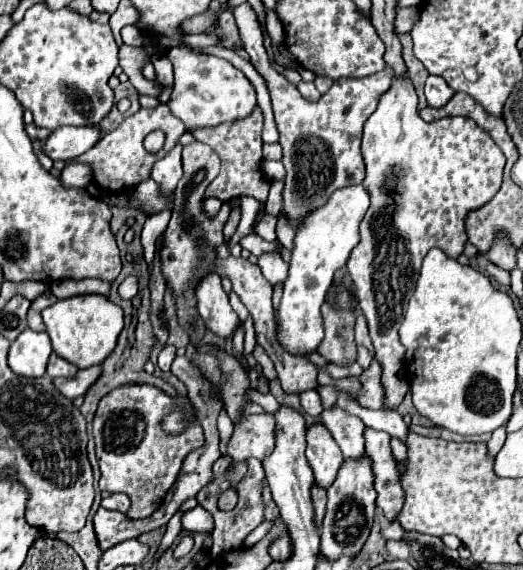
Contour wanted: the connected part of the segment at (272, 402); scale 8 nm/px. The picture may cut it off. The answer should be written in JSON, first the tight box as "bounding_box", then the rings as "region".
{"bounding_box":[247,386,279,414],"region":[[[250,386],[247,390],[249,400],[259,404],[264,410],[270,414],[274,414],[278,408],[279,403],[271,393],[261,394],[257,391],[253,391]]]}

